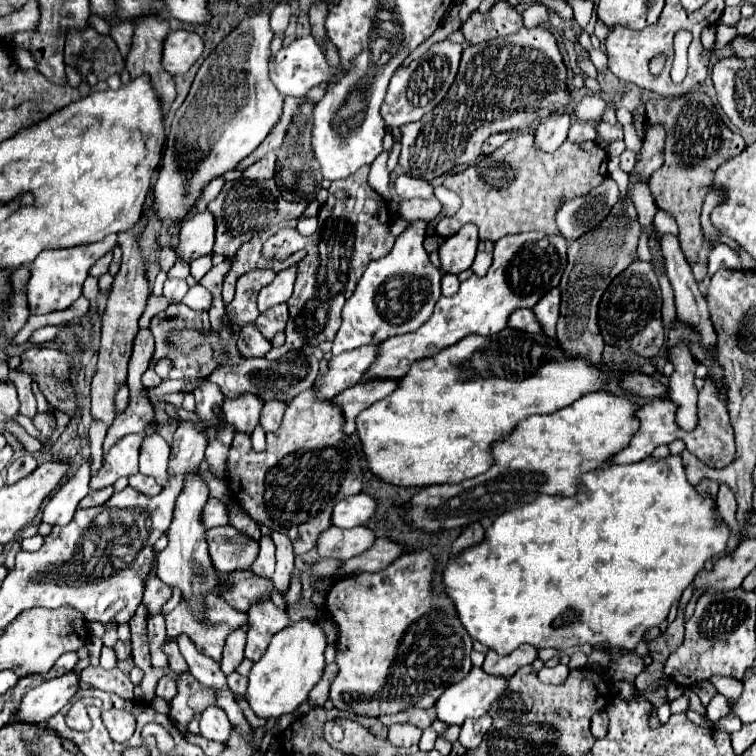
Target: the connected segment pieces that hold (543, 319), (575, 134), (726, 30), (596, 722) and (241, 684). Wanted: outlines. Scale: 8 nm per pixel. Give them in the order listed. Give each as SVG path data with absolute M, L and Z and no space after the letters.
M551 288L551 292L547 292L547 296L543 296L533 310L537 314L539 322L543 324L545 336L555 334L555 324L559 318L559 304L561 304L561 292L559 292L559 288Z
M587 122L571 124L569 136L567 136L567 140L571 140L571 142L585 142L585 140L595 140L595 138L597 138L595 124L587 124Z
M718 24L717 26L717 34L715 40L715 48L711 50L711 52L715 52L715 50L719 50L719 48L723 48L725 44L729 44L735 36L737 36L737 32L735 32L735 28L731 28L731 26L725 26L725 24Z
M601 710L601 712L597 712L591 718L591 732L593 732L595 738L603 738L607 734L607 728L609 728L609 724L607 724L607 712Z
M233 672L227 676L227 686L237 694L245 694L247 692L247 678L241 676L239 672Z

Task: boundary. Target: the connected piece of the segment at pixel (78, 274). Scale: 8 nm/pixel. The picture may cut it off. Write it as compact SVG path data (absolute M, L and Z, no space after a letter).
M111 234L95 244L85 244L75 248L47 248L47 252L41 252L29 266L31 270L31 278L27 284L29 312L47 314L47 312L69 308L81 296L81 286L87 278L89 268L115 246L117 246L117 234Z

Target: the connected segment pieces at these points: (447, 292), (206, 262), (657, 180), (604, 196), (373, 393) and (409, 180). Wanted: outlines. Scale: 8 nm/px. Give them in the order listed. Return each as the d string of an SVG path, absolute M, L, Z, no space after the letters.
M443 274L443 280L441 280L441 292L443 296L453 296L457 294L459 290L459 278L455 274Z
M207 254L207 256L201 256L201 258L197 258L195 262L191 262L191 276L197 280L197 282L201 282L201 278L211 270L211 254Z
M691 92L679 98L659 98L647 102L647 126L663 124L665 128L665 164L649 178L649 192L655 204L671 214L679 226L679 242L691 264L695 280L703 280L707 274L707 258L713 248L703 236L699 226L699 214L703 200L713 184L715 170L729 158L741 154L745 140L733 134L719 118L711 98L705 92Z
M607 178L603 184L593 188L587 196L565 202L557 212L557 226L561 236L571 242L593 230L619 200L619 188L613 178Z
M369 378L363 380L347 390L343 390L339 396L335 396L335 402L341 404L343 416L345 416L345 434L355 434L355 420L359 412L369 408L373 402L391 396L395 388L399 386L399 380L383 380L383 378Z
M399 174L395 180L395 190L403 200L411 198L429 198L433 196L433 186L421 178L413 178L407 174Z

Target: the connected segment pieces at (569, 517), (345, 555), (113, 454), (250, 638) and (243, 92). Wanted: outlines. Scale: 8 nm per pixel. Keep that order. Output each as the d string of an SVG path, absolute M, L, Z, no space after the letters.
M679 454L665 460L645 458L627 466L605 466L583 476L591 494L539 496L533 504L503 512L479 546L451 558L443 570L445 592L455 600L471 638L499 654L521 644L569 650L581 644L609 644L631 652L645 634L659 626L705 562L727 550L729 526L717 514L709 494L699 494L687 480Z
M357 526L357 528L327 528L319 542L317 550L321 558L339 558L339 560L349 560L359 554L363 554L371 544L375 544L377 536L371 528L367 526Z
M137 432L123 436L109 452L103 456L103 466L95 478L91 478L91 490L101 490L113 486L119 476L133 476L139 472L139 448L147 432Z
M271 600L263 604L255 604L249 608L249 630L247 630L247 646L245 658L257 662L269 646L269 640L275 632L283 630L289 624L287 612L277 608Z
M269 12L249 14L201 64L189 96L173 118L159 178L153 186L153 212L161 222L181 224L191 218L203 188L247 158L279 120L283 96L267 72L271 38Z

